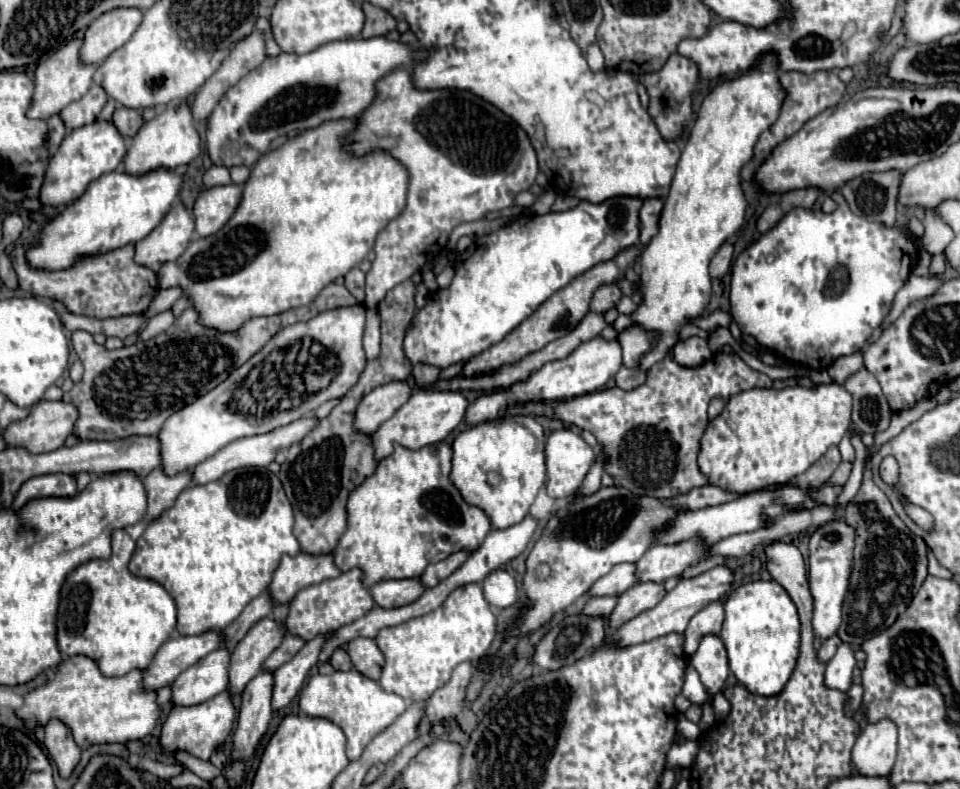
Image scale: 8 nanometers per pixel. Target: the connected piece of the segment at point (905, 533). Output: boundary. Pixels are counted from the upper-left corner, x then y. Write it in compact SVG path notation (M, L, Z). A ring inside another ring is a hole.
M870 454L864 466L864 480L858 494L846 506L844 522L856 530L854 562L848 594L842 606L838 638L858 648L864 640L886 630L910 604L928 576L928 546L896 516L886 494L872 482Z

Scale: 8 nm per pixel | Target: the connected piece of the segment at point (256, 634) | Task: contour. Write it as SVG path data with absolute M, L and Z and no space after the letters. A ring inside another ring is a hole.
M262 618L250 628L250 632L238 642L230 656L228 692L232 696L244 692L246 684L262 670L264 660L282 642L284 636L284 624L278 624L272 618Z

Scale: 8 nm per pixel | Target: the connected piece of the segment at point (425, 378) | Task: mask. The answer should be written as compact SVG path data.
M416 364L410 372L410 376L414 378L414 382L418 386L430 386L438 380L438 372L440 368L434 368L434 366L426 366L426 364Z

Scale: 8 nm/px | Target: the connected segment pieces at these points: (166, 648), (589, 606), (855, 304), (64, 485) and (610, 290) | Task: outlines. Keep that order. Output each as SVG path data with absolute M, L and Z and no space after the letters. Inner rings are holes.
M204 632L198 636L176 636L170 638L154 656L148 668L144 668L142 676L142 688L146 692L156 692L196 664L202 656L210 654L212 650L222 646L222 634L220 632Z
M602 596L602 598L590 598L582 610L584 616L590 616L590 618L606 618L612 610L614 610L614 604L616 604L618 598L610 598L610 596Z
M840 192L834 194L834 200L838 202L838 208L832 214L824 214L824 212L816 212L816 210L804 210L804 208L794 208L790 210L772 230L768 230L758 242L754 242L750 248L746 248L738 258L736 264L732 268L732 290L730 290L730 312L732 318L736 320L736 324L740 326L740 330L744 334L754 336L762 346L784 354L788 362L794 364L804 364L810 370L820 370L822 368L822 360L824 360L824 368L828 368L838 356L850 356L854 352L862 352L862 348L868 344L868 338L872 336L872 332L882 324L890 302L894 300L898 288L906 282L908 274L910 274L910 266L916 260L916 246L914 242L904 236L904 232L894 226L894 228L884 228L880 224L868 222L866 218L860 218L856 214L850 212L846 200L842 198Z
M44 474L34 476L22 484L14 498L14 512L20 512L24 504L36 498L72 498L76 496L76 480L68 474Z
M604 284L594 292L592 302L590 302L590 310L604 314L606 310L610 310L620 300L620 296L622 296L622 292L616 284Z

